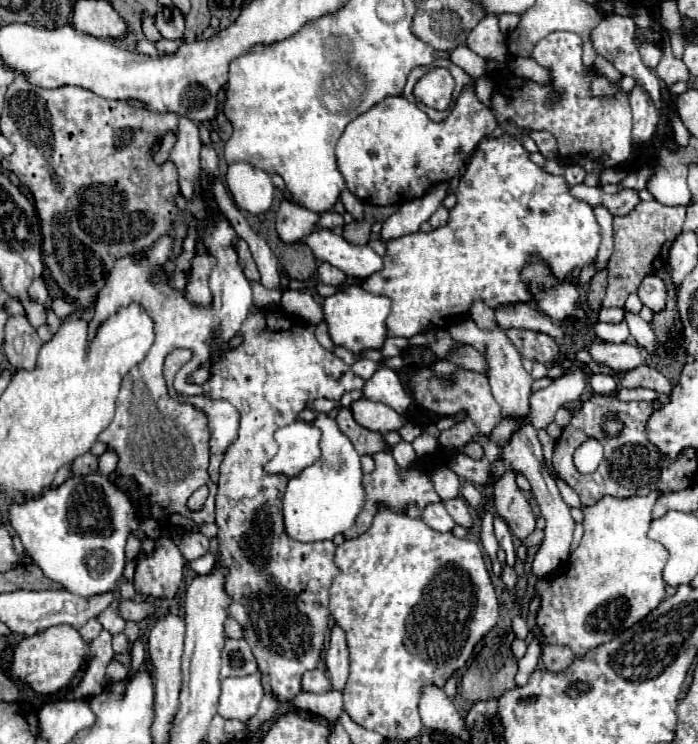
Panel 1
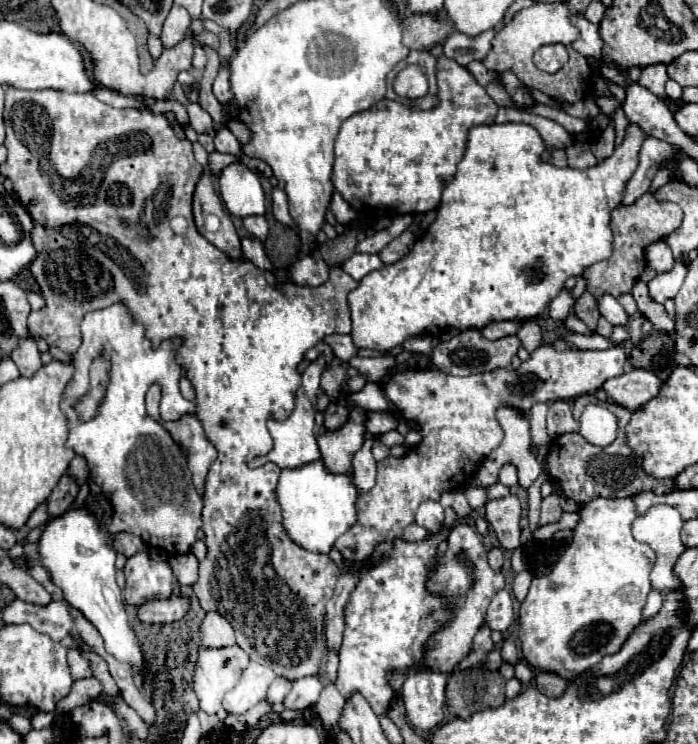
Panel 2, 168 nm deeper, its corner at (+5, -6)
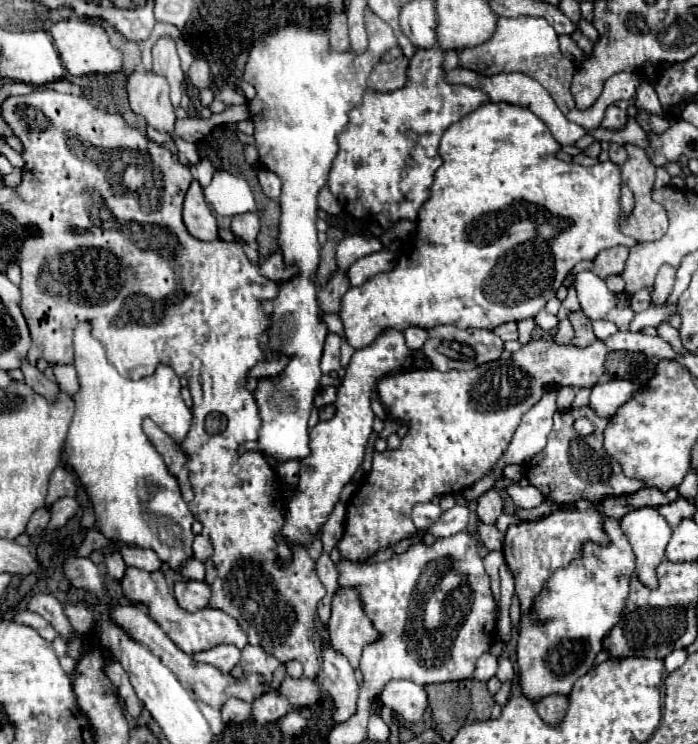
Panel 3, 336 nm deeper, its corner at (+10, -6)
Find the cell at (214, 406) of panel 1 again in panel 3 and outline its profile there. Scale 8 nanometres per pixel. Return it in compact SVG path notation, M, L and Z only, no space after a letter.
M151 419L143 421L143 431L157 449L157 453L163 457L169 473L177 479L183 499L189 503L193 499L193 489L189 483L189 471L185 469L185 453L181 453L181 447L167 433L163 433Z

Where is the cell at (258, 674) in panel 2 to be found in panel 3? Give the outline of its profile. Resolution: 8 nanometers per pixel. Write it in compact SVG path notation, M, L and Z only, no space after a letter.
M247 645L243 649L243 657L241 657L241 665L245 675L251 673L261 673L261 675L273 675L273 671L277 669L279 661L269 655L263 647L255 647L255 645Z

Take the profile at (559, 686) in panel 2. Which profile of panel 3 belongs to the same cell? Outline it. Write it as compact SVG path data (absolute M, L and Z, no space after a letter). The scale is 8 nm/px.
M551 695L551 697L545 697L543 701L537 703L539 717L551 727L561 725L561 721L565 717L565 709L567 709L567 697L565 695Z

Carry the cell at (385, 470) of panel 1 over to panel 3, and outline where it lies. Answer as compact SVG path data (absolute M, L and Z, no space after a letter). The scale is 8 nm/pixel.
M539 339L521 345L521 349L515 351L509 357L509 361L489 361L471 371L441 373L437 369L413 369L381 379L377 385L381 403L389 407L393 417L409 423L409 431L401 439L401 445L397 449L385 449L383 453L373 455L369 485L365 479L365 483L353 493L353 497L347 503L345 533L337 543L341 555L353 561L365 561L375 553L417 535L417 529L411 521L411 509L415 503L431 501L437 495L457 495L481 477L485 477L507 451L511 437L519 427L519 421L525 415L525 411L529 411L531 405L535 405L537 399L541 399L543 387L547 383L557 383L559 387L593 387L605 375L603 363L607 353L607 345L599 339L595 339L595 343L591 343L585 349L573 345L557 345L551 339Z

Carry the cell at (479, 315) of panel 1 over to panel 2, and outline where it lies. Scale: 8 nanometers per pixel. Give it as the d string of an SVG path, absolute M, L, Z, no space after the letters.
M492 321L480 329L480 335L486 339L500 339L506 335L514 335L520 329L516 321Z

